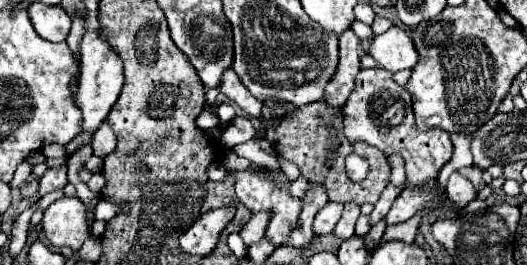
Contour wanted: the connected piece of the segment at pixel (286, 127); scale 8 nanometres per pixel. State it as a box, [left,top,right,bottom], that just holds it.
[265,101,391,205]

